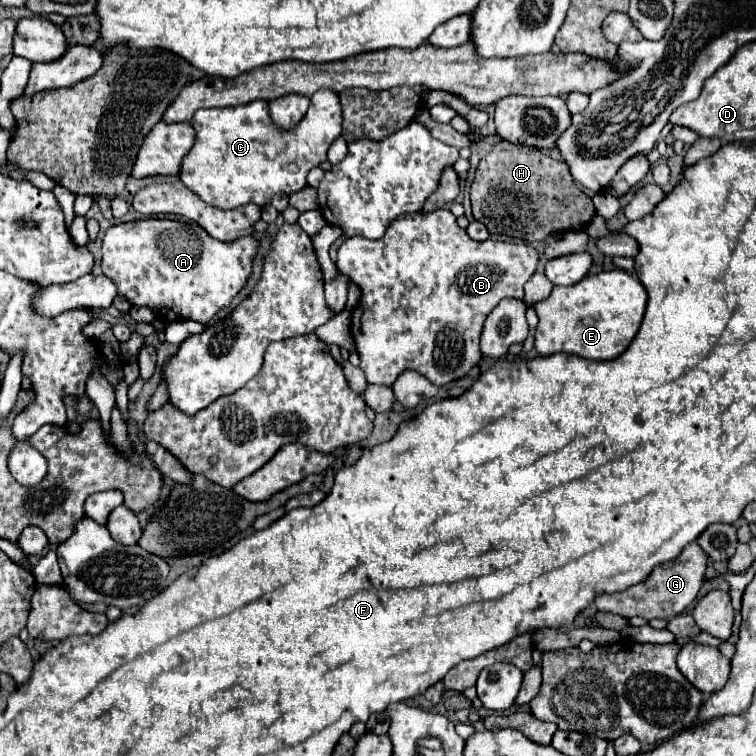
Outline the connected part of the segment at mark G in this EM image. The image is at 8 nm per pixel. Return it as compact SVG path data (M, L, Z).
M689 543L677 559L655 567L649 579L641 581L639 585L631 585L625 591L603 593L595 599L595 605L599 611L617 613L625 619L635 617L635 615L645 617L647 621L649 619L671 619L671 617L683 613L695 601L695 597L703 585L703 579L705 579L705 567L707 567L705 551L697 543Z

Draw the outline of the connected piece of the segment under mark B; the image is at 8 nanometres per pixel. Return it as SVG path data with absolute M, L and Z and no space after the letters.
M449 209L401 215L377 241L363 237L345 239L337 251L337 269L361 289L359 309L355 307L353 311L351 333L361 359L359 367L367 381L389 387L405 369L419 371L435 385L447 385L465 377L481 359L479 337L485 317L503 297L523 299L523 285L535 273L537 261L537 251L523 242L492 238L473 241L465 229L455 223L455 215Z

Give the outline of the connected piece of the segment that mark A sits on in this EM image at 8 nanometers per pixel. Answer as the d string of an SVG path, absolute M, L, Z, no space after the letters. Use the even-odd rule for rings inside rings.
M139 219L107 229L103 237L103 273L115 279L119 285L119 295L135 307L149 307L159 321L171 323L181 319L209 323L223 307L227 307L239 291L247 285L253 273L253 257L259 249L259 239L241 237L231 243L213 239L197 223L179 223L173 219Z

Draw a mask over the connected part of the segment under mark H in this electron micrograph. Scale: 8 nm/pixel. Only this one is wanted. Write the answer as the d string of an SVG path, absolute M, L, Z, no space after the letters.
M509 141L497 143L477 165L471 185L471 203L475 221L483 223L491 237L507 235L527 243L543 241L555 231L583 229L595 217L591 197L575 185L567 163L559 161L553 153Z

